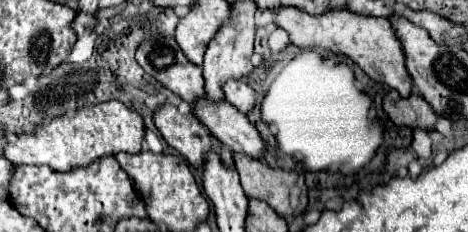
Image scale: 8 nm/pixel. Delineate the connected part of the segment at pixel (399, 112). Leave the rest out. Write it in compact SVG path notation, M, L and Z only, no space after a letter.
M391 90L383 100L383 108L397 126L409 126L429 132L437 122L437 114L417 92L413 92L409 98L401 98L395 90Z

